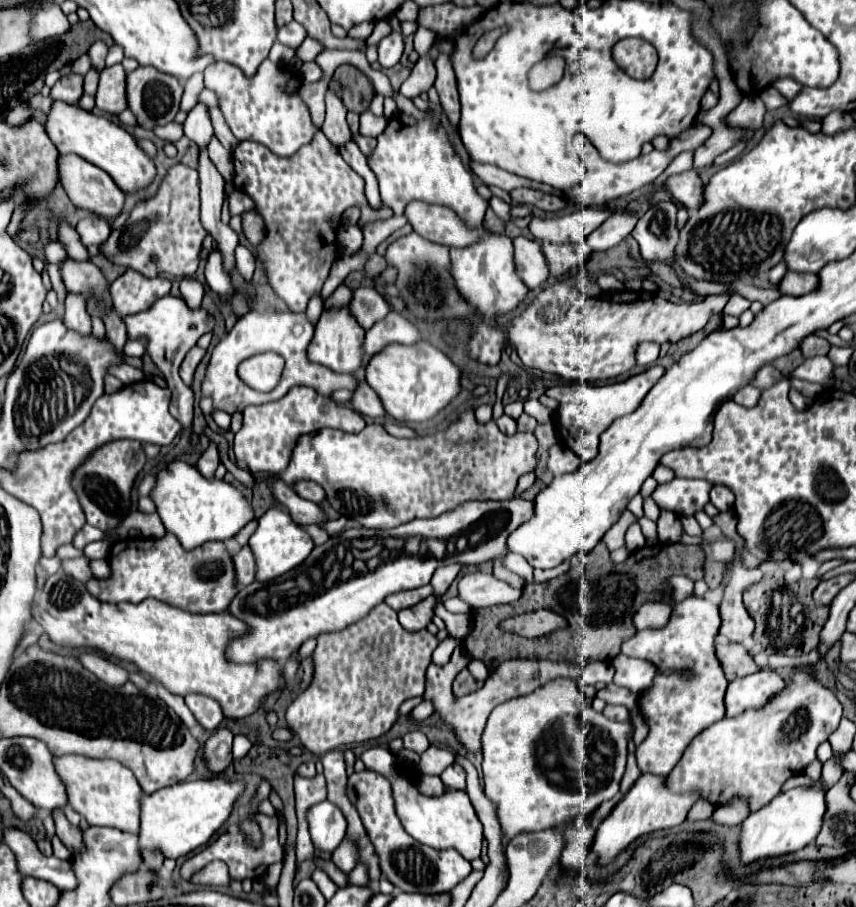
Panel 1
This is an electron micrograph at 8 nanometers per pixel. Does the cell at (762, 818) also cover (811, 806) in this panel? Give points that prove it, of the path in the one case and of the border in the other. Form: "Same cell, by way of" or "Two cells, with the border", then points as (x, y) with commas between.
Same cell, by way of (786, 818)

